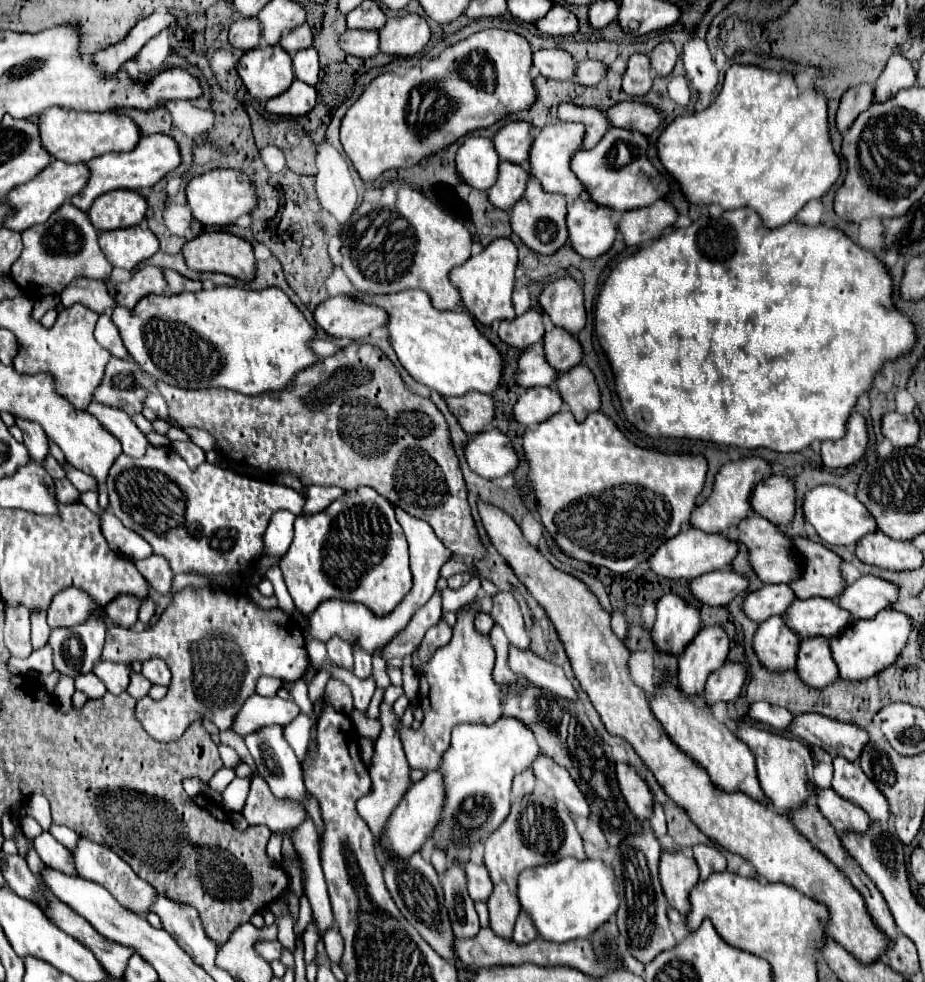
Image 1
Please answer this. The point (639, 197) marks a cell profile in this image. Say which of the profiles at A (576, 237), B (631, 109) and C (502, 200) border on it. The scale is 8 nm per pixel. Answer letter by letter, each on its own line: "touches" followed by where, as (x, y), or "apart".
A: touches (601, 205)
B: touches (629, 129)
C: apart

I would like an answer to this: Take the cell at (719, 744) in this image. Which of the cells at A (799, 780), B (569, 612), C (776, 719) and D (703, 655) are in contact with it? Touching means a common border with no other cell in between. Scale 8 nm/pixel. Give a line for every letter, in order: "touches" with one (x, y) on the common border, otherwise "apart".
A: touches (755, 765)
B: touches (697, 763)
C: apart
D: touches (681, 691)

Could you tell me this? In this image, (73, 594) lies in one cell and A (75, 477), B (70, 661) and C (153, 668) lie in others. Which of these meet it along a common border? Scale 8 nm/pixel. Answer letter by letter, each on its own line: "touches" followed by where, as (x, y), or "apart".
A: apart
B: touches (81, 623)
C: apart

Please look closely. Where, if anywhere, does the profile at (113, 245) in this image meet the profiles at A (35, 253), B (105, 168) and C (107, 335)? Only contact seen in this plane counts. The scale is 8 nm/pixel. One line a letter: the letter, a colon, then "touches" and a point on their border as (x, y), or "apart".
A: touches (103, 252)
B: apart
C: apart

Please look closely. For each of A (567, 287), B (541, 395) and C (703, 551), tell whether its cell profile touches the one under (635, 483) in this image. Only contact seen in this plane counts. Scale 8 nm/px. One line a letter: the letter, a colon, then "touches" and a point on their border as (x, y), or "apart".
A: apart
B: touches (551, 416)
C: touches (661, 545)

